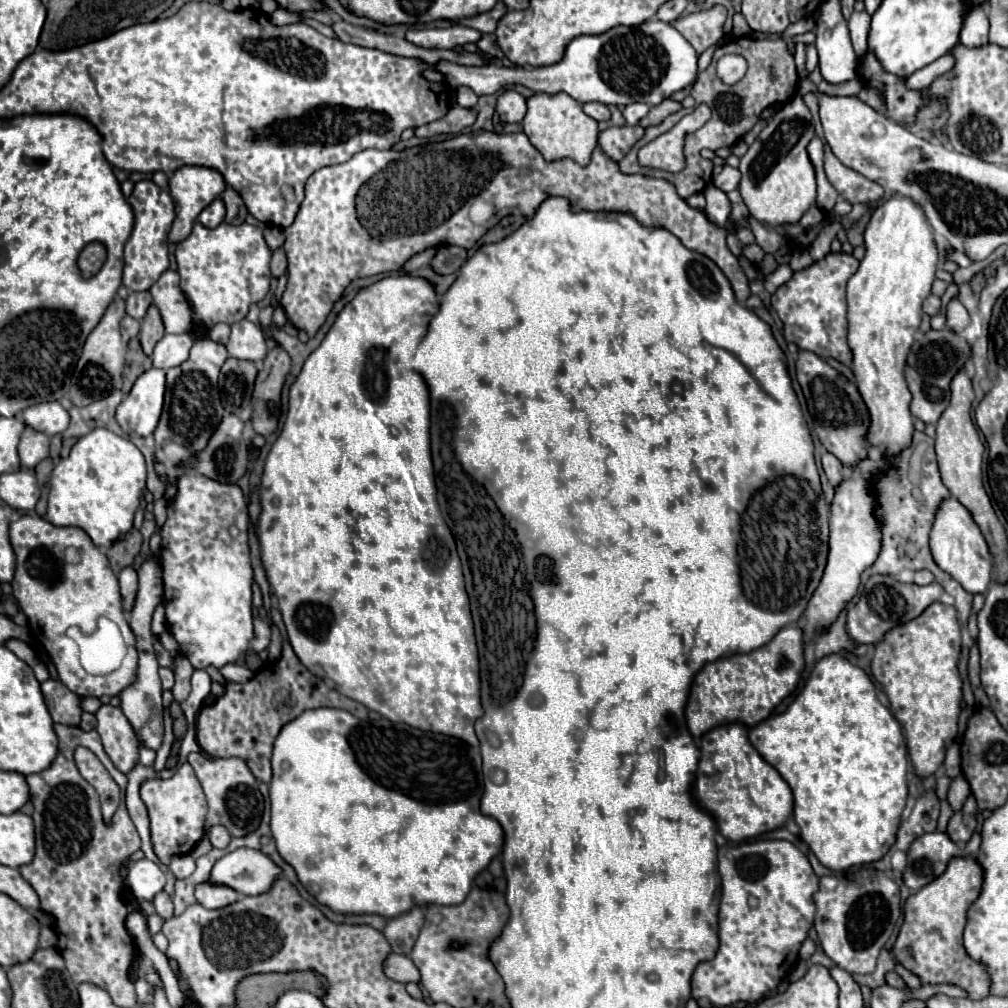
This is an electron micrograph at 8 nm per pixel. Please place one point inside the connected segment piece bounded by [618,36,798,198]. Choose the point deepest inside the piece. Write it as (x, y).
(735, 109)

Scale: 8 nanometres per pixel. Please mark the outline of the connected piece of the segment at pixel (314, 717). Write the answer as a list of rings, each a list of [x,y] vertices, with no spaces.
[[[316,708],[306,710],[292,722],[288,722],[276,742],[272,752],[272,782],[270,782],[270,800],[272,800],[272,836],[276,840],[276,848],[280,856],[294,866],[302,886],[324,906],[342,914],[380,914],[384,918],[394,918],[410,906],[422,904],[462,904],[470,892],[472,880],[480,874],[494,856],[502,852],[504,846],[504,830],[502,826],[480,812],[480,800],[484,794],[484,778],[482,778],[482,756],[478,748],[470,744],[434,732],[424,732],[412,728],[408,724],[394,724],[386,718],[380,720],[358,720],[346,710],[338,708]]]

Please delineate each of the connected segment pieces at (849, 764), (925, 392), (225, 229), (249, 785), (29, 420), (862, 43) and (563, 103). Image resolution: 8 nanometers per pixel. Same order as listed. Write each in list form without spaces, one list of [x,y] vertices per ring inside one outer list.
[[[832,654],[832,656],[822,658],[814,666],[814,670],[810,672],[802,692],[796,696],[796,700],[782,714],[770,716],[768,720],[762,720],[758,726],[750,728],[750,742],[760,752],[760,756],[768,764],[772,764],[780,772],[780,776],[788,782],[788,786],[790,786],[790,790],[794,794],[794,820],[796,820],[796,824],[800,828],[800,836],[826,868],[830,868],[830,870],[846,870],[850,866],[870,864],[870,862],[880,860],[890,850],[890,846],[894,844],[894,838],[896,838],[896,830],[900,826],[900,814],[902,814],[902,810],[906,806],[906,798],[908,798],[908,784],[906,784],[908,756],[906,756],[906,746],[904,746],[904,736],[902,736],[900,724],[890,714],[890,710],[876,698],[874,684],[872,684],[872,680],[868,678],[868,674],[862,668],[854,666],[850,660],[842,658],[840,654]]]
[[[930,328],[928,332],[920,334],[914,340],[912,350],[908,354],[906,372],[904,372],[908,388],[912,392],[912,404],[910,404],[912,416],[922,418],[924,424],[938,422],[938,418],[942,416],[942,412],[946,410],[946,406],[950,402],[950,382],[958,374],[958,370],[964,368],[964,364],[970,356],[972,356],[970,344],[960,334],[952,332],[950,328],[944,328],[944,330]]]
[[[222,222],[218,228],[194,224],[192,234],[176,246],[180,288],[192,306],[192,320],[204,328],[218,322],[234,324],[246,318],[250,304],[260,302],[270,290],[272,252],[260,228],[250,224],[232,226]]]
[[[192,752],[188,756],[190,766],[194,768],[202,790],[208,800],[208,816],[204,830],[208,832],[212,826],[224,826],[232,836],[252,834],[262,820],[264,812],[264,796],[258,790],[258,780],[250,772],[248,764],[242,758],[210,758],[204,752]]]
[[[42,402],[28,406],[22,412],[22,418],[30,428],[42,430],[48,436],[62,434],[70,424],[70,414],[60,406],[60,402]]]
[[[852,12],[850,20],[848,20],[848,30],[850,30],[850,38],[852,38],[856,56],[866,54],[866,50],[868,50],[870,22],[872,22],[872,18],[868,12]]]
[[[560,92],[554,96],[548,94],[534,94],[528,98],[528,112],[522,120],[524,134],[532,142],[532,146],[544,156],[544,160],[554,162],[562,158],[572,158],[580,166],[590,162],[594,148],[598,146],[598,122],[582,112],[582,106],[570,98],[568,94]]]

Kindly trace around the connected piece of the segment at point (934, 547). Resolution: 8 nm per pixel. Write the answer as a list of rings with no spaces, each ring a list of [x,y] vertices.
[[[952,496],[942,500],[942,504],[938,506],[936,520],[930,530],[930,552],[934,556],[934,562],[946,574],[950,574],[956,582],[960,582],[964,590],[968,590],[972,594],[986,590],[990,574],[992,574],[992,556],[988,552],[986,540],[984,540],[980,528],[976,526],[976,522],[972,520],[970,512]]]

